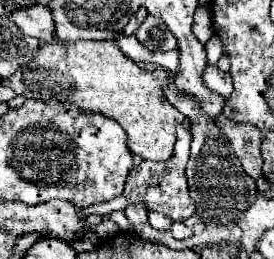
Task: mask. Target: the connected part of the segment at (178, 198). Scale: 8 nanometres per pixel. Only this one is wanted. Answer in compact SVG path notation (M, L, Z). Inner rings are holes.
M178 126L178 140L174 148L174 156L168 162L142 162L140 166L134 166L126 180L124 196L130 198L134 204L142 202L148 210L156 210L162 214L168 214L174 222L184 222L188 216L194 214L194 202L188 194L188 182L184 176L184 168L190 156L190 132L184 126Z

